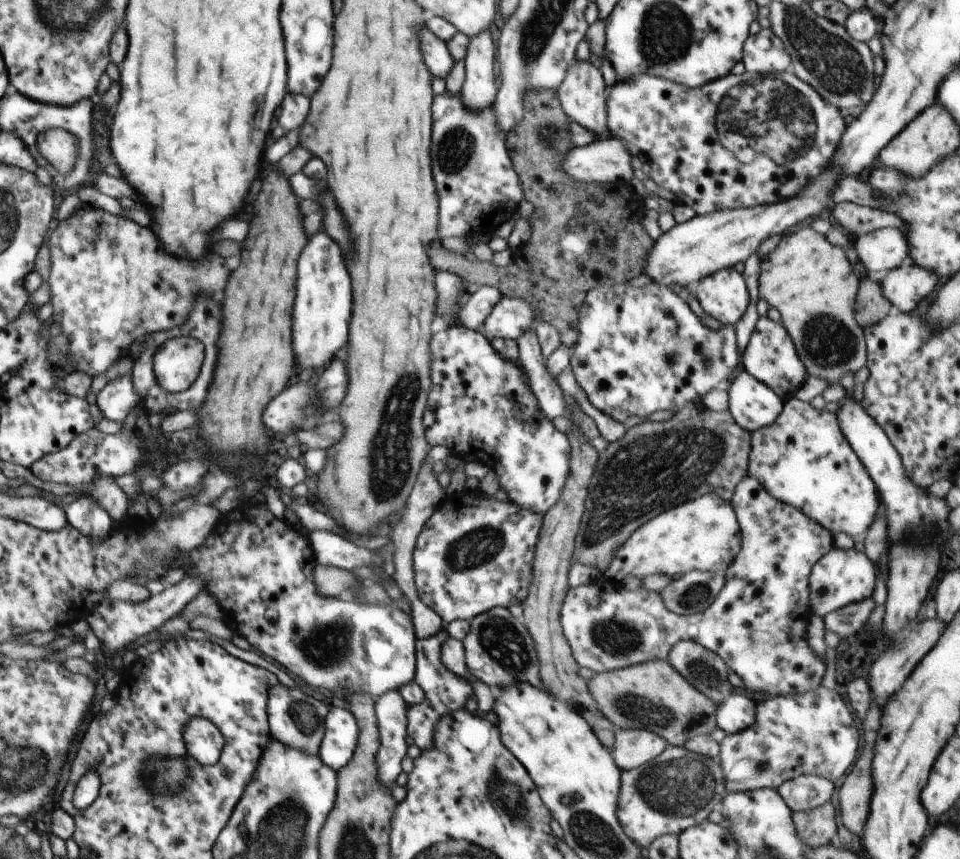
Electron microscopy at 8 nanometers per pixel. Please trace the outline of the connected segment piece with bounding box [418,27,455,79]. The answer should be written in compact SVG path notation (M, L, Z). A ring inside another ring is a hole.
M424 27L418 32L418 38L420 38L422 56L424 56L428 70L432 76L445 79L455 63L449 53L447 42L438 38L428 27Z

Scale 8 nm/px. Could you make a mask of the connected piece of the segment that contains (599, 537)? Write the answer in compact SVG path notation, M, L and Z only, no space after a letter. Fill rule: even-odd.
M690 403L667 421L644 421L627 429L620 440L599 452L598 464L589 482L584 514L575 536L573 558L604 572L616 550L628 537L651 518L690 499L714 493L730 502L738 483L747 475L751 433L733 419L729 409L718 412Z

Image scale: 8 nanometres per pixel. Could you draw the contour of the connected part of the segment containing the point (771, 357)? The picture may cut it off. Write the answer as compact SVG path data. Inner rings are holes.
M768 317L758 319L740 364L742 369L769 386L784 402L795 396L807 377L806 367L800 360L792 337L785 326Z

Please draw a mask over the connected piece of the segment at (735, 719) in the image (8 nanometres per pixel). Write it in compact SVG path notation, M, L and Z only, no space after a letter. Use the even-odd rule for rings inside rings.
M735 690L716 711L717 724L726 735L733 735L750 728L756 720L755 701L746 694Z

